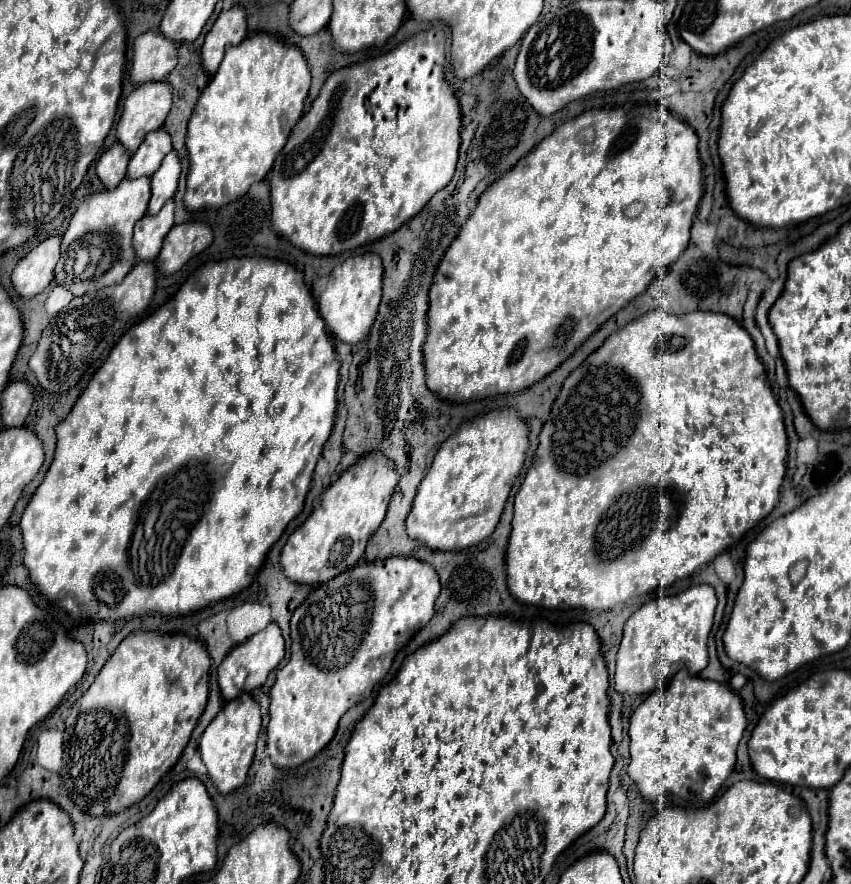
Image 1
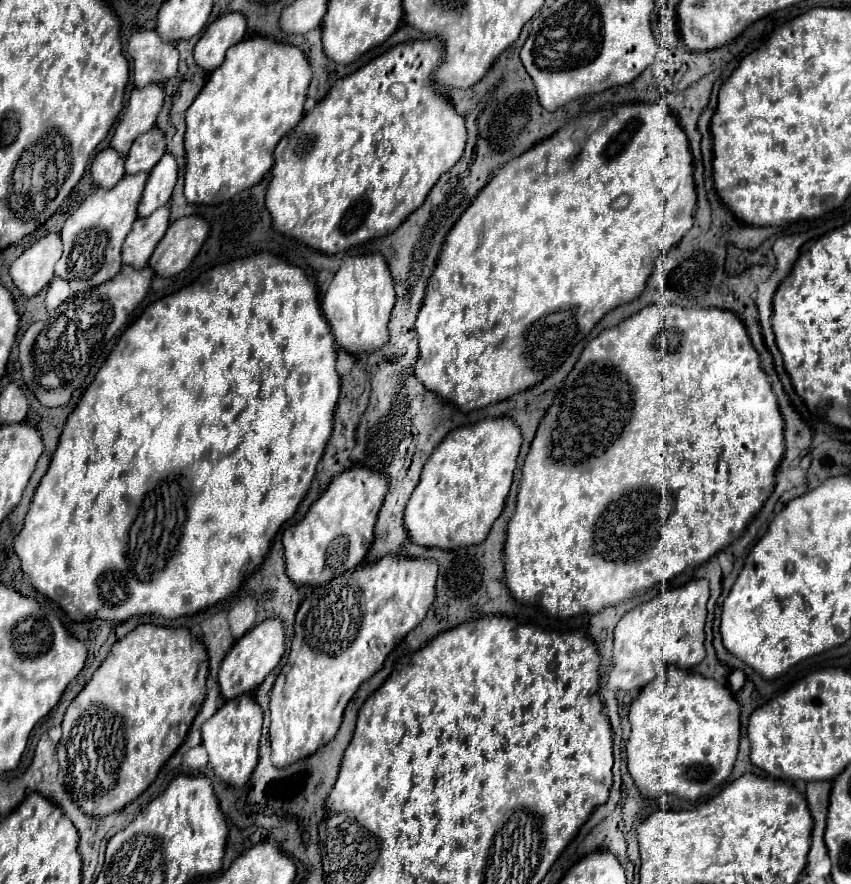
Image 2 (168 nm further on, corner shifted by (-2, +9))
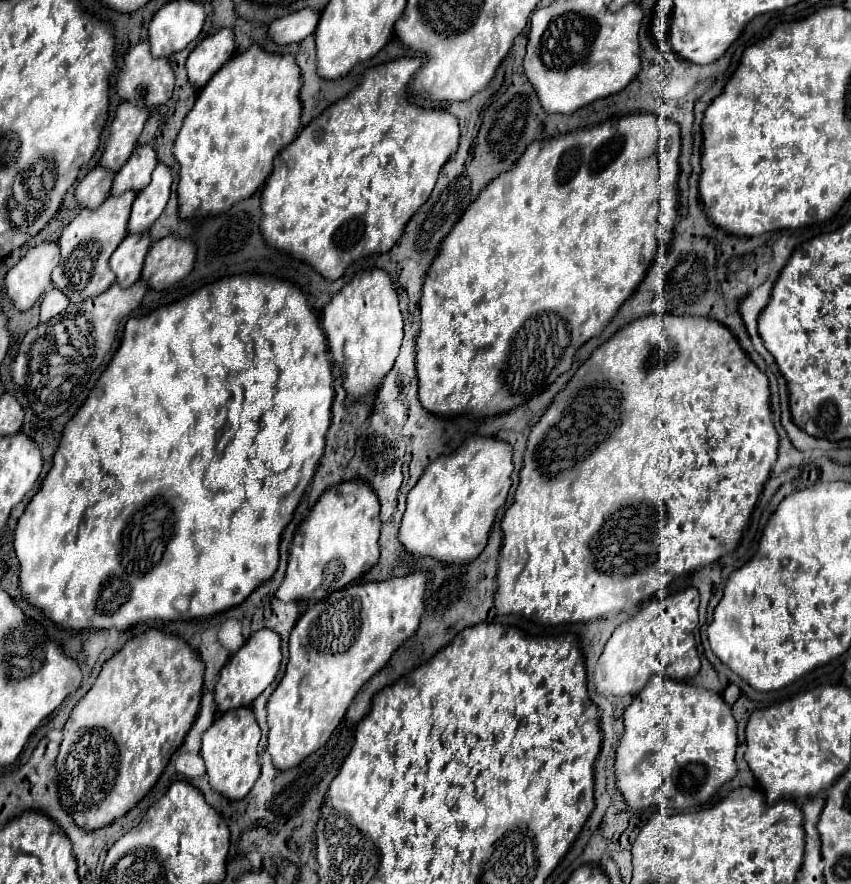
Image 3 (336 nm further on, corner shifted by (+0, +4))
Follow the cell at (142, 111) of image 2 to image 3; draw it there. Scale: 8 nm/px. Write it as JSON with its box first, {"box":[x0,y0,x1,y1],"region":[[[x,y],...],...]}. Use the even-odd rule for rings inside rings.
{"box":[100,101,150,171],"region":[[[126,101],[118,105],[116,117],[110,125],[110,137],[100,161],[102,167],[118,171],[128,161],[148,117],[150,113],[146,113],[146,109],[134,109],[134,105],[126,105]]]}

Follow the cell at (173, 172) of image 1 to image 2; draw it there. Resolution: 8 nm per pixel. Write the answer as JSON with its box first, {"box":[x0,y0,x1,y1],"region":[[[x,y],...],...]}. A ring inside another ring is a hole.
{"box":[138,152,178,218],"region":[[[166,152],[148,176],[146,188],[144,188],[140,204],[138,204],[140,218],[152,214],[156,208],[164,206],[170,200],[174,184],[176,184],[176,174],[178,174],[176,158],[170,152]]]}

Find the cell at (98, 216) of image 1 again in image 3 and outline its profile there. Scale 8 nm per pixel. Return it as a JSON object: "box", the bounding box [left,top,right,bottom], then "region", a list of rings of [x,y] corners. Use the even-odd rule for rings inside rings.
{"box":[52,191,136,303],"region":[[[126,191],[124,195],[110,195],[98,209],[82,209],[62,231],[62,237],[58,241],[62,255],[60,263],[52,271],[52,281],[54,287],[66,293],[72,303],[100,295],[114,283],[116,275],[110,269],[108,259],[128,235],[128,217],[134,197],[136,191]]]}

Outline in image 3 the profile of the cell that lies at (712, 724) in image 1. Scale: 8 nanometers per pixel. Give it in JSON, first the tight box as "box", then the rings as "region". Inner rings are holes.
{"box":[616,675,736,809],"region":[[[654,675],[648,685],[634,697],[632,705],[624,711],[624,735],[620,739],[618,751],[616,751],[616,787],[622,791],[626,803],[630,809],[646,809],[646,807],[654,807],[654,805],[662,805],[662,807],[670,807],[670,809],[690,809],[690,807],[700,807],[704,805],[720,785],[724,785],[726,781],[730,781],[736,775],[736,721],[732,717],[730,705],[724,703],[722,695],[708,691],[704,687],[696,687],[696,685],[688,685],[682,681],[674,681],[662,675]]]}

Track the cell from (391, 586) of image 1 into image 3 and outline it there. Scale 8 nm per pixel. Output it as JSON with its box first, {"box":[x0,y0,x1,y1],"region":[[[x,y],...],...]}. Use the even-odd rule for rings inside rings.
{"box":[268,571,426,769],"region":[[[420,571],[386,581],[350,583],[308,607],[298,619],[290,633],[286,673],[268,701],[268,753],[276,769],[300,765],[330,739],[360,687],[418,629],[426,583]]]}

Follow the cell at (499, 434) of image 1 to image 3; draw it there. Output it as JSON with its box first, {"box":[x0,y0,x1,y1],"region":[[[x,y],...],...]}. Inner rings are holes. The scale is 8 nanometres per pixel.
{"box":[398,435,514,563],"region":[[[472,435],[454,453],[440,455],[426,467],[426,471],[418,479],[418,485],[414,485],[414,489],[408,493],[406,511],[404,511],[400,533],[398,533],[400,543],[412,555],[418,553],[422,557],[432,557],[442,563],[474,561],[486,547],[488,533],[496,519],[498,509],[506,503],[508,491],[512,485],[512,479],[510,479],[512,469],[514,469],[512,447],[506,441],[496,437]]]}

